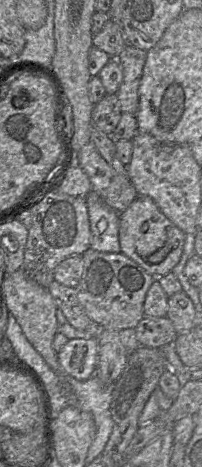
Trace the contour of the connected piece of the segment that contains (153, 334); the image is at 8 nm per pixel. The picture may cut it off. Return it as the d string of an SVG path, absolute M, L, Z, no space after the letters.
M143 317L135 327L135 332L139 344L150 348L173 344L178 335L168 317Z

